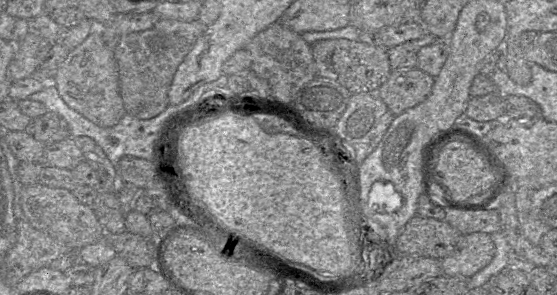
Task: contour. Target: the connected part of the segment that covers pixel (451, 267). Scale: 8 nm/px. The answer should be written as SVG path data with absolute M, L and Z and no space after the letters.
M490 234L461 235L455 250L441 260L441 272L450 277L471 278L489 265L494 255L495 245Z

